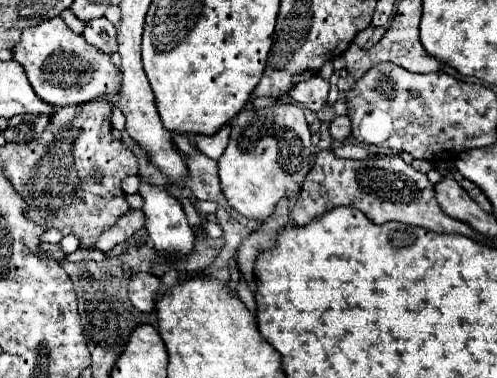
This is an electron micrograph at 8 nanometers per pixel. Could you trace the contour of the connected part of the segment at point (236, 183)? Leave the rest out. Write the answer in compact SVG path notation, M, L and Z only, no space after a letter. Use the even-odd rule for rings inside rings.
M296 104L268 110L244 108L232 118L230 142L218 160L222 192L228 204L248 220L266 222L278 200L294 196L312 166L312 142L304 110Z

